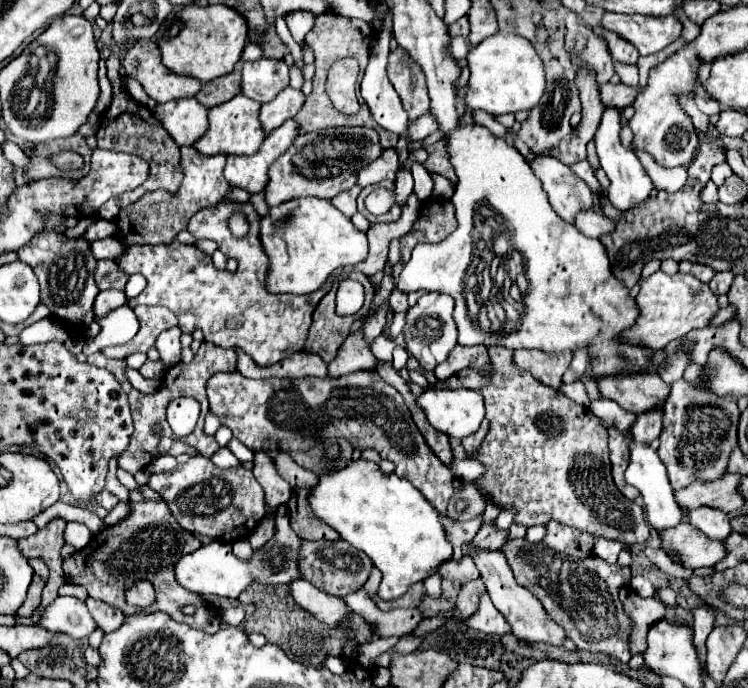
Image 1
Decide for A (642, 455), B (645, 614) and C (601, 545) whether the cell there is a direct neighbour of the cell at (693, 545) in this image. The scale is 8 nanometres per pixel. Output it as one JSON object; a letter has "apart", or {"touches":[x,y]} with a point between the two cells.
{"A":{"touches":[671,526]},"B":"apart","C":"apart"}

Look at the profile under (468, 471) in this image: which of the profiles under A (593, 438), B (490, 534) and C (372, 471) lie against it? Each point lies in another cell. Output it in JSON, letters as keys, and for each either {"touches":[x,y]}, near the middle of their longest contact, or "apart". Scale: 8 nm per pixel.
{"A":{"touches":[483,465]},"B":"apart","C":"apart"}

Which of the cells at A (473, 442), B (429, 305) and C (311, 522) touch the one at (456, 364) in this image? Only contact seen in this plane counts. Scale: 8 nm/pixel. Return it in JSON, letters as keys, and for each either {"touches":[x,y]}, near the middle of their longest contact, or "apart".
{"A":"apart","B":{"touches":[446,357]},"C":"apart"}

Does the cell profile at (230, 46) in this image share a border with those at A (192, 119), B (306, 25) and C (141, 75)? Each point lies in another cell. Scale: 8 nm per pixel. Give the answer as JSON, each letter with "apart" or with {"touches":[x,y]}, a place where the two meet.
{"A":"apart","B":"apart","C":{"touches":[169,69]}}

